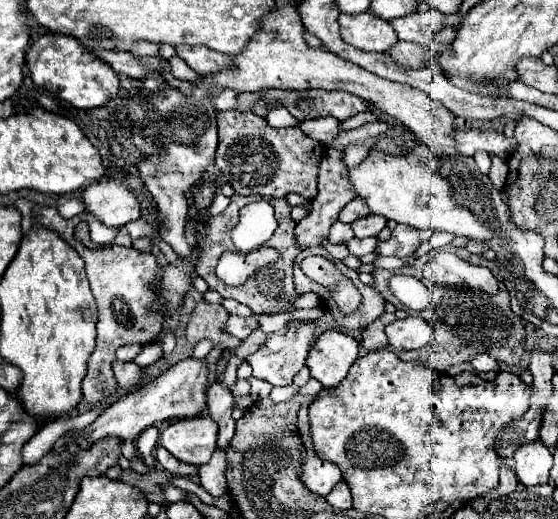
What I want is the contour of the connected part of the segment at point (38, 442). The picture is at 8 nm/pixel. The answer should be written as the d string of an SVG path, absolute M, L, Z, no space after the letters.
M92 408L84 414L78 414L78 416L68 416L68 418L58 418L58 420L52 420L48 424L44 424L26 444L24 444L24 450L22 450L22 460L24 460L24 466L34 466L40 462L42 456L46 456L52 448L52 444L56 442L56 438L60 438L64 432L68 430L74 430L74 428L84 428L88 426L90 422L96 420L96 416L100 414L100 408Z

